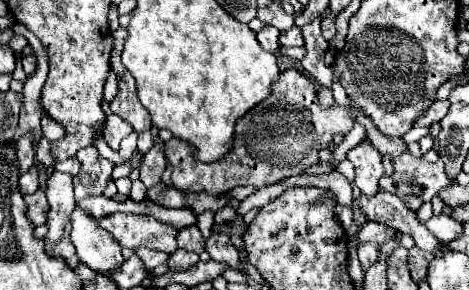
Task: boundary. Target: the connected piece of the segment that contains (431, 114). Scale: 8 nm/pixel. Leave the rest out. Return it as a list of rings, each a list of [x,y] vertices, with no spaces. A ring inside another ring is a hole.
[[[442,100],[442,102],[434,102],[422,116],[420,120],[414,122],[414,126],[420,126],[420,128],[428,128],[432,122],[440,122],[448,112],[448,100]]]

